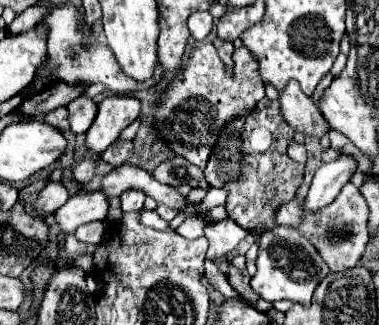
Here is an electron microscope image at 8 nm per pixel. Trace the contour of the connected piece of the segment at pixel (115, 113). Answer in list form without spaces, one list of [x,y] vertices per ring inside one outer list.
[[[130,95],[106,97],[98,103],[98,115],[86,131],[86,147],[102,153],[112,145],[122,129],[126,129],[140,115],[140,101]]]

